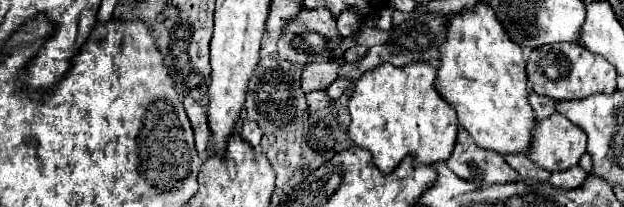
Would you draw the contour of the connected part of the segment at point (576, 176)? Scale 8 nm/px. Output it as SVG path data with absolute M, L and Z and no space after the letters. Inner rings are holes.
M573 166L563 172L551 172L549 184L563 188L563 190L569 190L569 188L577 188L581 182L585 182L585 178L587 178L587 172L581 170L579 166Z

